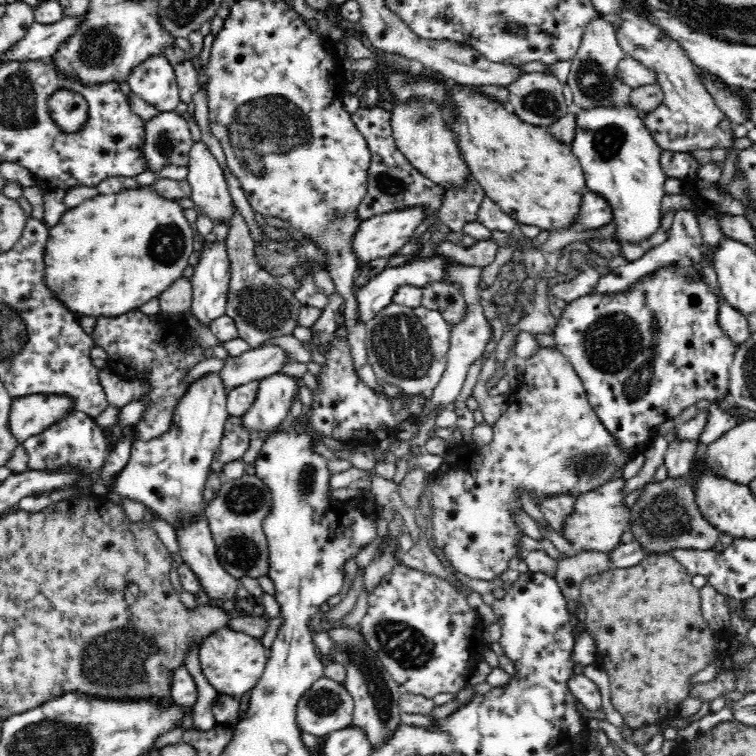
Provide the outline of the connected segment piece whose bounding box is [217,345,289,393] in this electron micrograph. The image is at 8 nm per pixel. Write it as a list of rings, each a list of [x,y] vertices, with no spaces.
[[[267,345],[257,350],[250,349],[240,356],[229,356],[217,372],[223,389],[228,393],[232,388],[252,381],[261,381],[274,373],[279,373],[286,358],[284,347]]]

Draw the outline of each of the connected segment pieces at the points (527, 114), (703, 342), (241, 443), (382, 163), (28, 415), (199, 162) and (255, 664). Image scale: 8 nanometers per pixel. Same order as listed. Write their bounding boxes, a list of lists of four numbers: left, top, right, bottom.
[[504,72,572,126],[553,269,738,457],[210,416,251,471],[350,106,445,220],[7,394,72,443],[185,141,236,229],[198,627,267,696]]

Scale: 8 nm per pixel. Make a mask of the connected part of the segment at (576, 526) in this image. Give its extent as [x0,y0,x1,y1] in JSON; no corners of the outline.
[559,476,631,553]

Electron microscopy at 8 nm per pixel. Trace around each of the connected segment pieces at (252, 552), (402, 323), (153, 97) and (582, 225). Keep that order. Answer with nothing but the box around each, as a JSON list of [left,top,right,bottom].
[[205,473,271,578],[365,304,452,403],[128,56,181,112],[569,190,611,233]]

